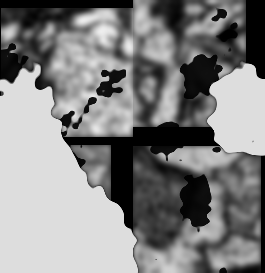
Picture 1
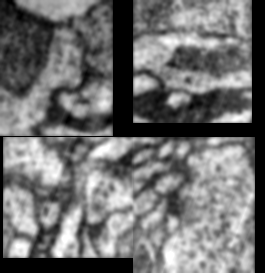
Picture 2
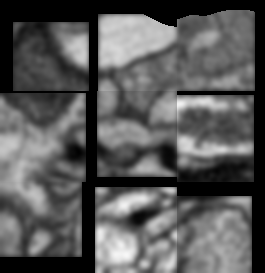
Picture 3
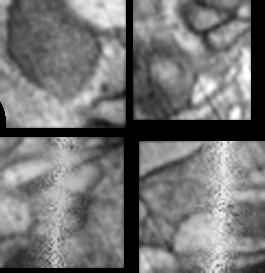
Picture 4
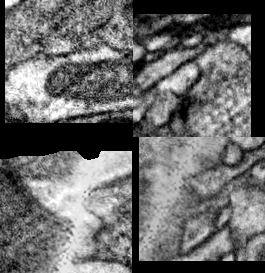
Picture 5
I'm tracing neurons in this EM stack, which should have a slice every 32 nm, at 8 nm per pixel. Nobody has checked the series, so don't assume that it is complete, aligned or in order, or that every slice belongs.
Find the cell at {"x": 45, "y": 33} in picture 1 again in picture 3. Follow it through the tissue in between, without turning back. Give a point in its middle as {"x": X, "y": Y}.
{"x": 189, "y": 206}

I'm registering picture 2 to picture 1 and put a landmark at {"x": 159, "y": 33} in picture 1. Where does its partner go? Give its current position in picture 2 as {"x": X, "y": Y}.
{"x": 58, "y": 161}

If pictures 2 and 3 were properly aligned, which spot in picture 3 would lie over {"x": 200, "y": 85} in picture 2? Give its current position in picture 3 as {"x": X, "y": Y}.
{"x": 209, "y": 150}

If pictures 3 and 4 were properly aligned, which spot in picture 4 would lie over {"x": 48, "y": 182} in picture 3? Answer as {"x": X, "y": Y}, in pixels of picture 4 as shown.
{"x": 206, "y": 31}

